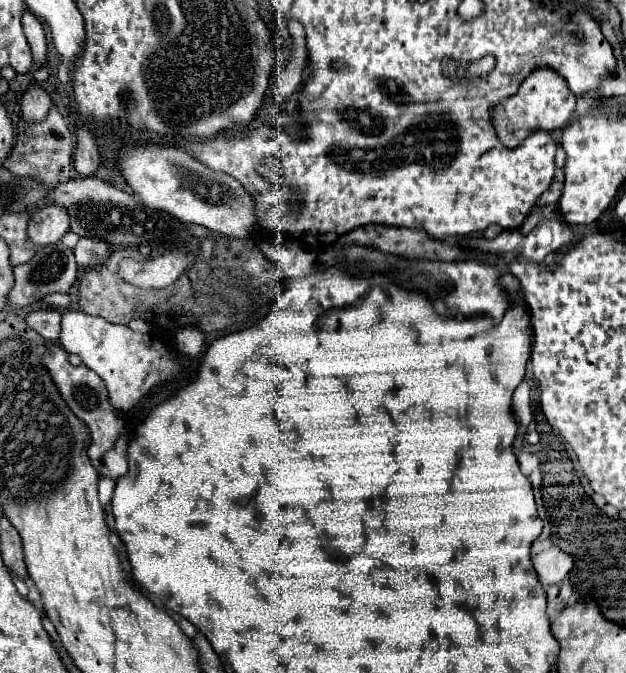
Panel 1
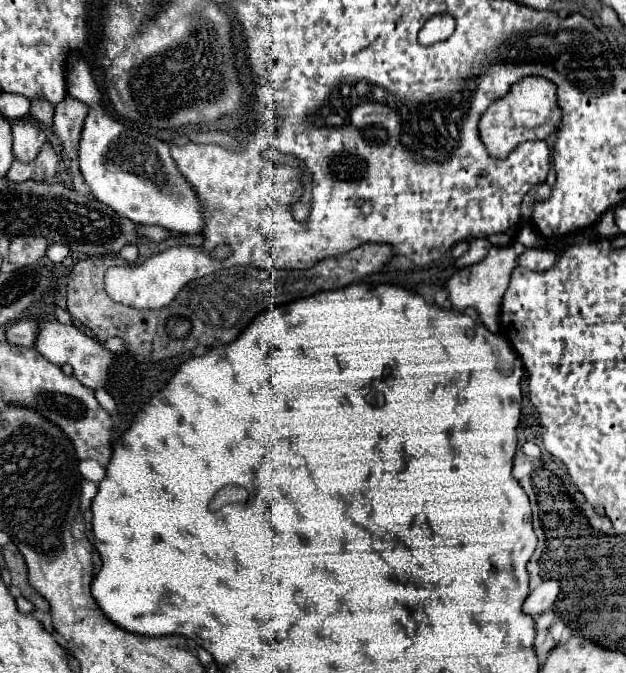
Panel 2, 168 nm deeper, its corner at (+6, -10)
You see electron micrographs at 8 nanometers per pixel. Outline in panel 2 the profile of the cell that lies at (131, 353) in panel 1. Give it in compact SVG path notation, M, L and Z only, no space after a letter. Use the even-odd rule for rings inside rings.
M37 318L39 320L39 330L37 330L37 340L35 340L35 348L41 356L45 356L49 362L63 366L63 364L71 364L75 370L75 378L87 386L87 388L103 388L107 378L109 378L109 368L113 366L113 354L99 342L95 342L93 338L89 338L85 332L81 332L75 326L67 326L61 324L57 320L45 320L45 318Z

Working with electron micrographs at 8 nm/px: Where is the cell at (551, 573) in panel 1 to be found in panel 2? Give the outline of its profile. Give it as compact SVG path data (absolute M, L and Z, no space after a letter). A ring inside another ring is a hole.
M545 580L545 582L541 582L541 586L537 586L527 596L527 600L523 604L523 612L535 618L535 616L551 610L553 604L555 604L555 600L557 600L557 594L559 594L559 582L557 580Z

